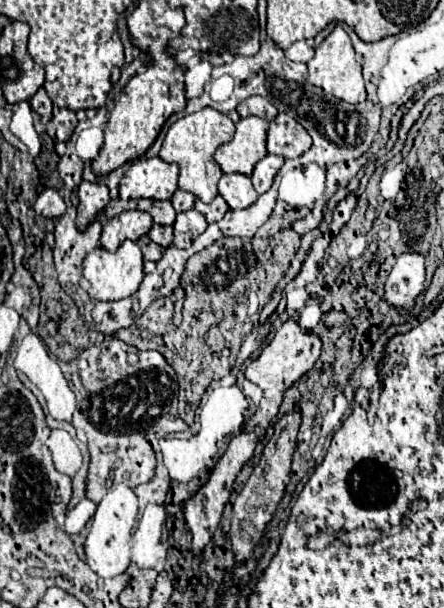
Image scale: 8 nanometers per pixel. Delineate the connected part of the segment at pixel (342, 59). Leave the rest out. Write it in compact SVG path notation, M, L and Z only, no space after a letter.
M335 26L333 32L317 46L315 56L307 62L307 66L309 66L307 82L323 88L323 92L327 92L339 100L345 100L349 104L359 104L367 98L363 76L361 76L361 64L357 62L353 44L341 26Z

